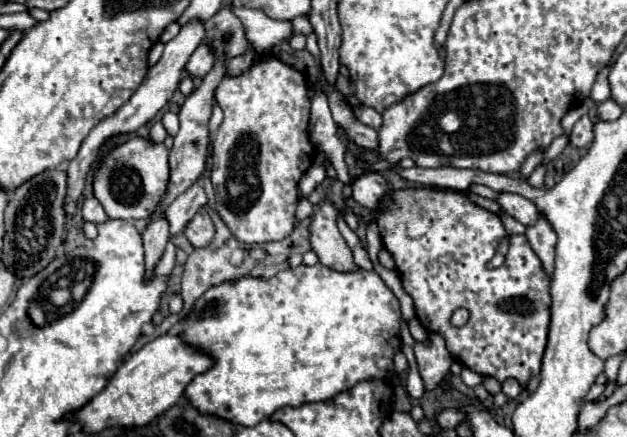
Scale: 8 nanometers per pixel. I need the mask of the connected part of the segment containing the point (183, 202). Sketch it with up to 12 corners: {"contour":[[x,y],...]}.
{"contour":[[196,182],[168,206],[172,236],[206,202],[204,186]]}

